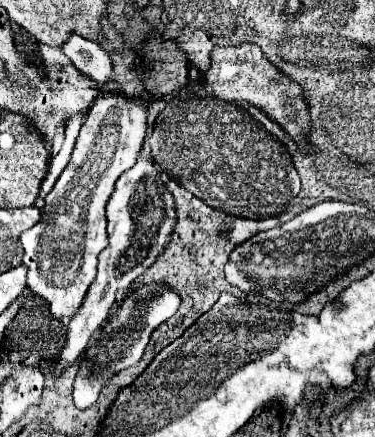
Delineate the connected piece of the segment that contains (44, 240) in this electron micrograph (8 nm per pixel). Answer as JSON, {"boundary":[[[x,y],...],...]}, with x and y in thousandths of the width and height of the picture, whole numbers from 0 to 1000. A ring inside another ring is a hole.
{"boundary":[[[315,204],[272,213],[235,254],[187,378],[123,451],[107,510],[53,538],[64,565],[59,602],[75,611],[75,657],[133,693],[133,716],[160,735],[203,721],[251,643],[261,584],[288,561],[277,474],[309,410],[368,364],[395,304],[395,249],[400,231],[384,222],[341,222]],[[165,648],[171,666],[149,666]]]}

